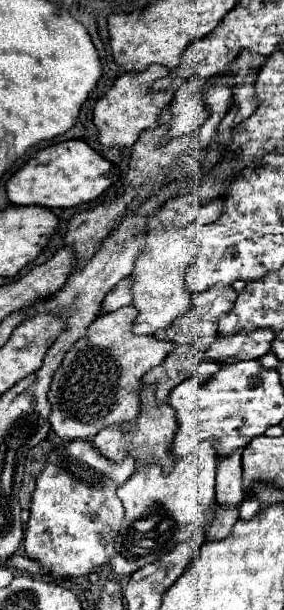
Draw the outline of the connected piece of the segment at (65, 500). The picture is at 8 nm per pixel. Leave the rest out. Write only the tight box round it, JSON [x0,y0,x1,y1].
[24,439,136,581]

